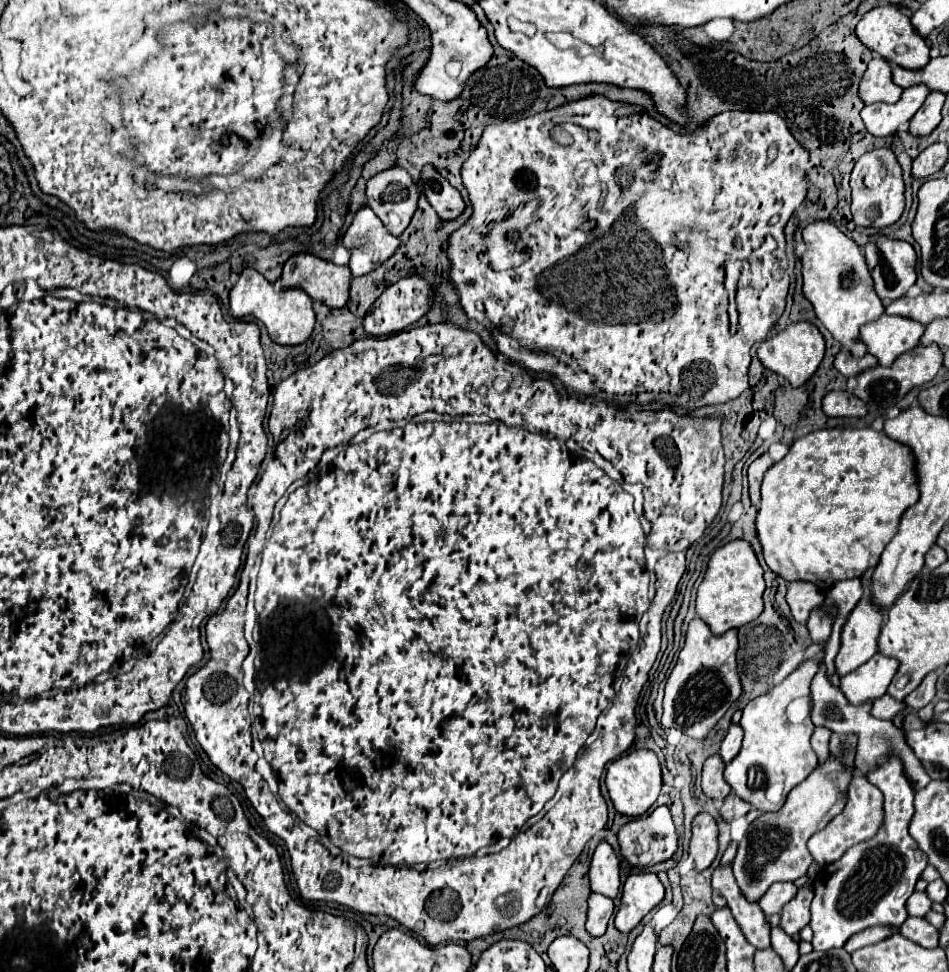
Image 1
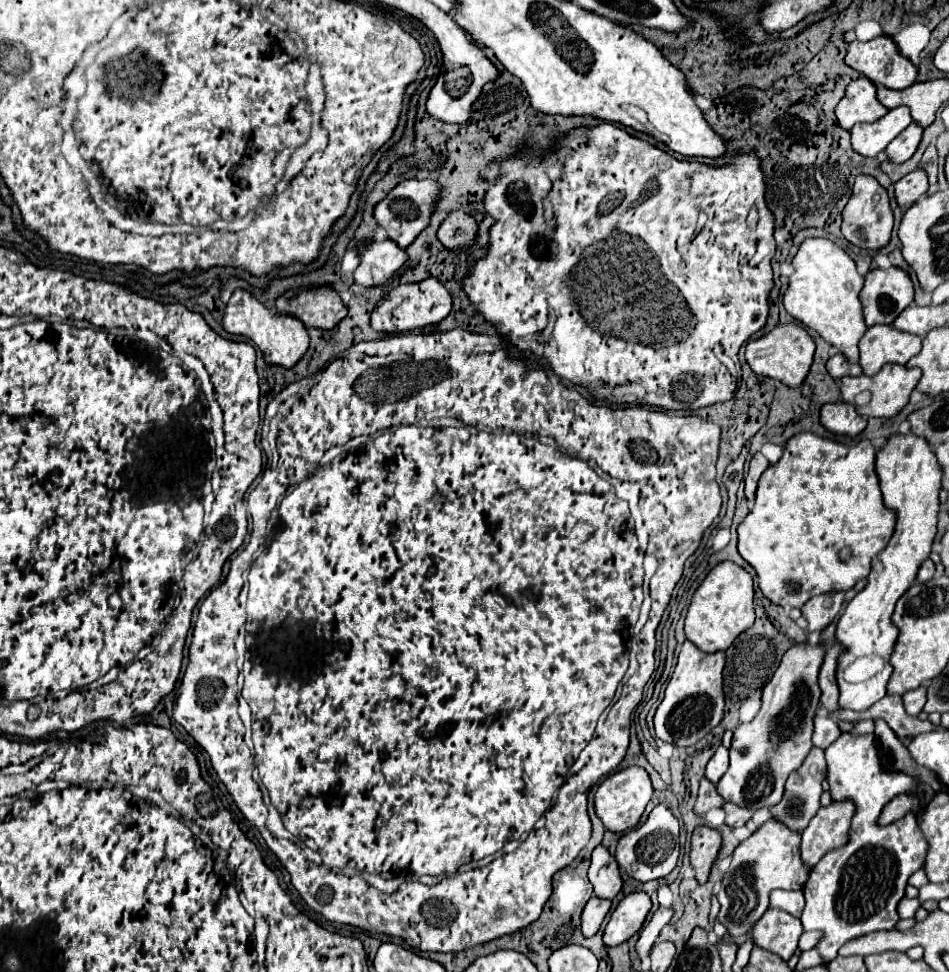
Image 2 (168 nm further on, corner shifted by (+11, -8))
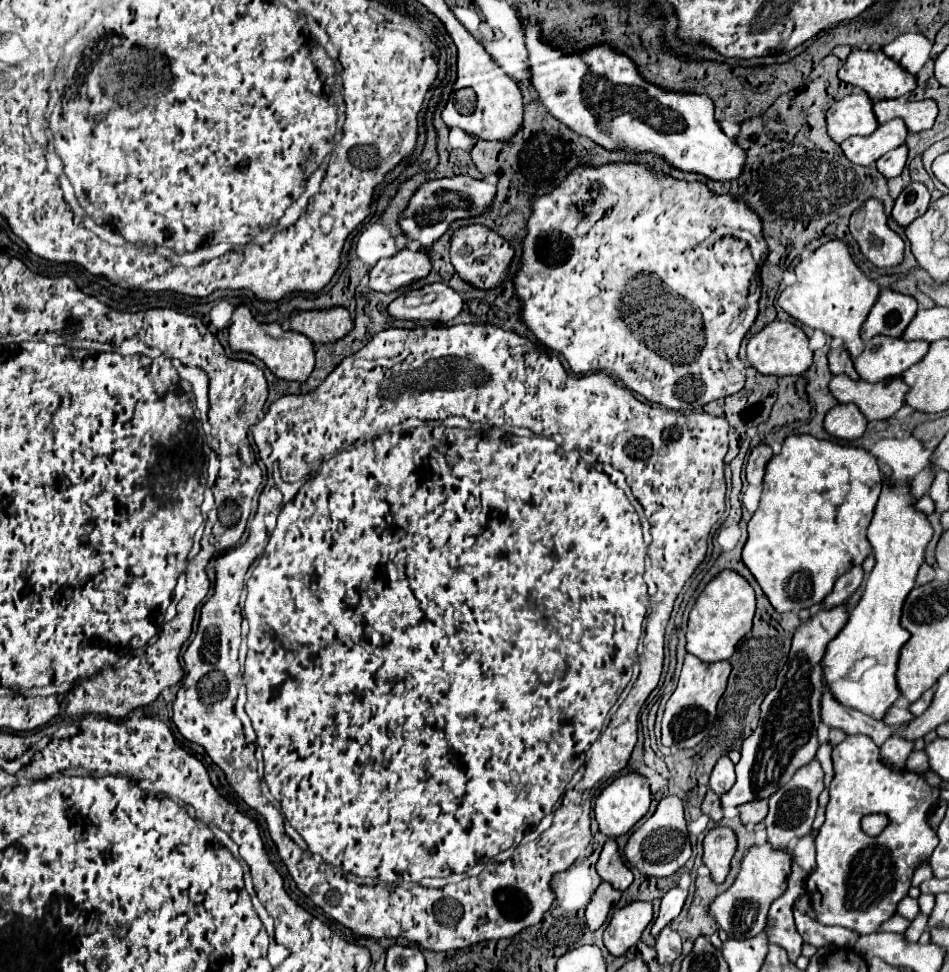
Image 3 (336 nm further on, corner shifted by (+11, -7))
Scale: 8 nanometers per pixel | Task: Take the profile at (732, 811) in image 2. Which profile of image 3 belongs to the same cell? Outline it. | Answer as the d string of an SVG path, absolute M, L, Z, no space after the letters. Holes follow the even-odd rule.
M756 800L756 802L748 802L748 804L742 804L738 806L740 810L740 818L744 824L758 824L766 818L768 814L768 800Z

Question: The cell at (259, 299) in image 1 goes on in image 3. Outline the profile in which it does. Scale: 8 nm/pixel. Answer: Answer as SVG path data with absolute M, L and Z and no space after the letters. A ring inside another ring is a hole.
M244 304L234 310L232 324L228 328L228 342L234 352L254 354L258 360L266 364L266 368L274 376L282 380L306 382L310 372L314 370L314 344L304 334L292 332L292 330L286 332L278 324L258 324Z

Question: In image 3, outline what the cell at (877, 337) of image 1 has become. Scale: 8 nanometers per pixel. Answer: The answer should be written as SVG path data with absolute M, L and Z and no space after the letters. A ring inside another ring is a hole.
M876 336L866 342L866 350L854 360L854 368L862 380L874 384L902 376L906 368L918 364L930 344L892 340L888 336Z

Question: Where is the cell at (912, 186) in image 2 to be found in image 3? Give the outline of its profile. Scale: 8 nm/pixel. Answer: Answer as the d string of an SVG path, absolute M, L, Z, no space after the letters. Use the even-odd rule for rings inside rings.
M912 182L908 188L902 190L898 200L894 202L892 218L896 220L898 226L906 228L908 224L912 224L918 216L922 216L928 210L928 204L930 204L928 188L920 182Z

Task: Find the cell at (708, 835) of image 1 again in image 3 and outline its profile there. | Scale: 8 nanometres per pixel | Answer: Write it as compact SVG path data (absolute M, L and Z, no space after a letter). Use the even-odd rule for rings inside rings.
M714 828L704 838L704 864L710 868L710 874L716 884L722 884L730 872L730 860L738 848L738 840L732 828Z

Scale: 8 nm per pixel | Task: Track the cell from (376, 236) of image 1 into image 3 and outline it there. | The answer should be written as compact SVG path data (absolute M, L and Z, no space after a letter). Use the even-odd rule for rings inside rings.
M410 248L400 250L396 256L378 260L370 270L370 288L376 292L394 292L430 274L432 262L426 252L414 252Z

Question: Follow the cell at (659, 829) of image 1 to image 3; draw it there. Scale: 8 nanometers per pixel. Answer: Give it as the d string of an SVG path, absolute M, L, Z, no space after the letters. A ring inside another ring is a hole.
M678 796L660 800L656 812L630 836L624 848L626 860L646 876L672 876L692 856L692 846L684 822L684 804Z

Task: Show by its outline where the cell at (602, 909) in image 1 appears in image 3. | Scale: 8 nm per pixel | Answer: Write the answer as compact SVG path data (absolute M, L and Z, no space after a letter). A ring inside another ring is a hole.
M602 882L598 886L590 904L586 906L586 922L588 922L590 930L598 930L606 922L612 906L620 900L620 896L622 896L622 892L614 890L608 882Z

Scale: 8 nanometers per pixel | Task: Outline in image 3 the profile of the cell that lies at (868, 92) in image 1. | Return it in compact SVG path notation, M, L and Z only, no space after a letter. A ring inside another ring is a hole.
M854 90L850 96L836 102L828 110L826 122L828 136L836 144L842 144L852 136L868 136L878 128L872 112L872 100L868 100L868 96L864 96L860 90Z

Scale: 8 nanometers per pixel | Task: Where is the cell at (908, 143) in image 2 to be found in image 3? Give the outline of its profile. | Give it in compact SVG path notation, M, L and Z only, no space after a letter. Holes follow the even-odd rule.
M902 144L900 148L894 148L892 152L884 154L884 156L876 162L876 166L878 166L878 170L880 170L882 176L886 176L886 178L896 178L896 176L902 174L902 170L904 170L904 166L906 166L906 156L908 156L908 148Z

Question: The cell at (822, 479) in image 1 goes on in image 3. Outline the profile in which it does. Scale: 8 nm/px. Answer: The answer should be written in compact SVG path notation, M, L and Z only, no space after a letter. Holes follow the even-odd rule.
M810 434L788 436L780 454L772 456L766 466L760 508L748 524L748 540L742 560L752 572L776 612L792 612L822 604L832 592L838 576L852 566L860 566L870 554L866 530L872 520L882 490L878 460L864 448L840 446L830 440L816 440Z

